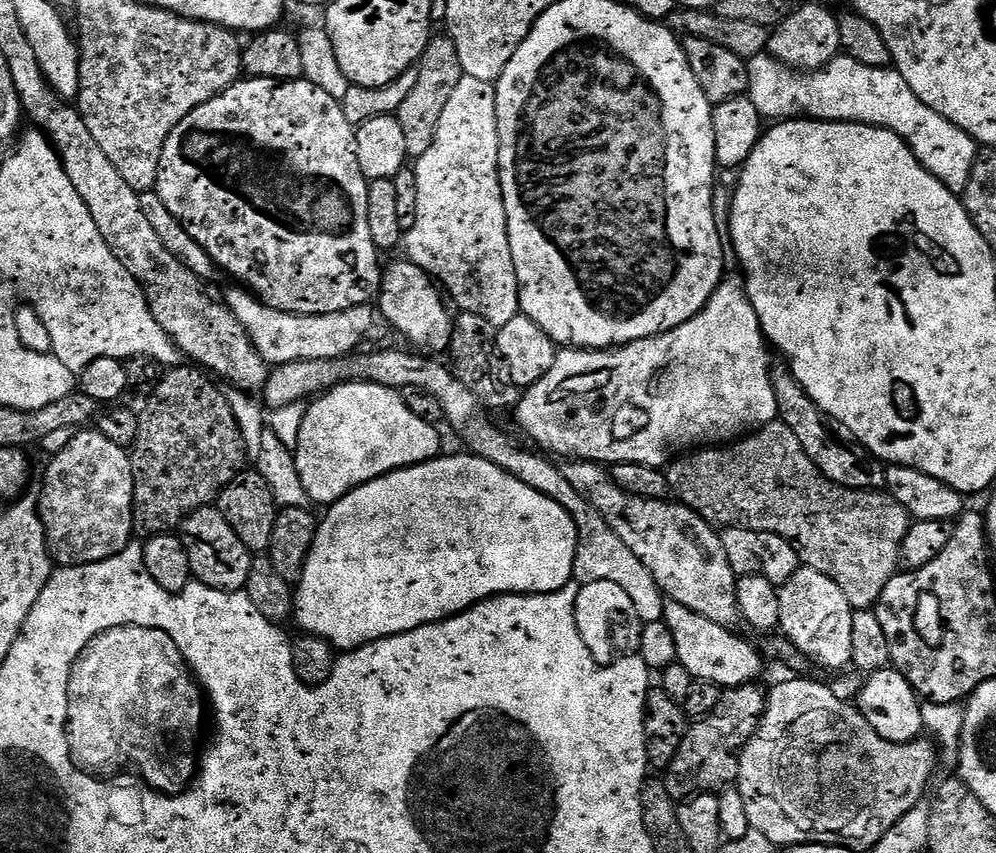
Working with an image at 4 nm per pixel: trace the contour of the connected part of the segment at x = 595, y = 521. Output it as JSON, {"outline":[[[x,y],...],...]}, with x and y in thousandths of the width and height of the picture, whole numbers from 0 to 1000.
{"outline":[[[390,408],[387,413],[362,411],[352,417],[335,419],[334,422],[300,422],[278,427],[270,435],[269,445],[265,449],[264,472],[270,479],[299,474],[329,460],[332,455],[338,455],[341,450],[347,450],[351,445],[370,445],[373,450],[383,450],[399,457],[412,453],[426,455],[432,462],[436,462],[436,467],[442,469],[449,496],[452,495],[458,501],[459,509],[470,519],[469,529],[473,533],[482,535],[488,542],[496,542],[496,546],[520,560],[520,565],[548,579],[569,598],[572,607],[578,613],[580,637],[576,654],[576,675],[579,681],[618,682],[629,692],[634,705],[637,706],[641,725],[646,727],[647,732],[666,727],[669,700],[663,693],[657,673],[653,673],[653,668],[649,668],[649,664],[639,653],[637,645],[633,645],[633,640],[629,640],[629,635],[624,635],[624,631],[620,631],[620,626],[612,621],[604,603],[600,603],[600,598],[596,598],[596,593],[592,593],[592,589],[588,589],[588,584],[584,584],[584,579],[580,579],[580,574],[576,574],[576,570],[568,565],[563,545],[533,524],[521,525],[504,503],[493,497],[486,489],[488,483],[481,467],[462,447],[449,426],[441,427],[438,423],[441,421],[431,420],[418,410],[409,411],[401,413],[398,408]]]}

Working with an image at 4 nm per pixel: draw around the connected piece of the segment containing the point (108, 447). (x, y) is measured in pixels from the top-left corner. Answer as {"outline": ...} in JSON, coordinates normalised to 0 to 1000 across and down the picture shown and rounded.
{"outline":[[[89,504],[77,505],[66,528],[55,531],[44,553],[44,569],[38,580],[38,599],[44,625],[48,632],[48,646],[53,658],[65,666],[102,659],[117,652],[128,638],[134,637],[133,594],[135,593],[135,551],[130,526],[110,518],[102,508]]]}

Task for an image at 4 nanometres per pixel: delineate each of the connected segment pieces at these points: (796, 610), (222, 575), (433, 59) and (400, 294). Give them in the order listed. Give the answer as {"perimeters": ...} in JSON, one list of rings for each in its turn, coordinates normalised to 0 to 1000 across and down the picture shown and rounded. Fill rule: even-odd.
{"perimeters":[[[[804,664],[783,692],[782,740],[793,751],[796,761],[812,769],[827,783],[851,783],[855,776],[853,767],[853,729],[856,714],[849,706],[849,696],[832,675],[816,666]]],[[[220,594],[200,596],[191,601],[183,615],[183,632],[193,665],[193,675],[200,683],[224,694],[248,691],[251,664],[255,655],[254,648],[250,647],[243,631],[235,626],[231,612],[227,612]]],[[[448,40],[435,41],[431,46],[428,59],[417,79],[420,82],[420,97],[412,104],[408,120],[404,120],[404,124],[400,124],[396,132],[398,142],[404,148],[408,161],[408,176],[414,185],[420,185],[428,181],[428,176],[432,176],[432,166],[436,166],[436,157],[440,152],[440,143],[444,138],[448,118],[466,90],[464,72],[460,68],[460,54],[456,54],[456,49]]],[[[409,302],[398,305],[385,315],[382,326],[382,366],[402,394],[411,399],[415,409],[426,415],[449,414],[454,402],[455,372],[446,362],[447,348],[436,332],[435,325]]]]}

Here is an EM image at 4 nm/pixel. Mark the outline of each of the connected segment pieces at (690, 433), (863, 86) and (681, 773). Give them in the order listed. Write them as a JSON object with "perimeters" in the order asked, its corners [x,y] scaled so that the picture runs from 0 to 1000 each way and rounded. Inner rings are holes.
{"perimeters":[[[[724,327],[705,365],[680,381],[679,385],[672,386],[671,389],[663,389],[659,394],[638,399],[613,410],[567,407],[565,410],[559,411],[556,429],[552,429],[552,434],[548,434],[548,438],[540,448],[536,448],[528,456],[523,463],[522,472],[516,479],[516,487],[518,487],[519,495],[522,496],[523,504],[535,516],[533,519],[539,526],[545,528],[555,536],[566,535],[565,537],[597,539],[599,544],[607,546],[637,542],[638,544],[648,544],[654,549],[666,550],[669,542],[692,528],[703,528],[708,523],[727,523],[774,497],[782,489],[783,477],[781,467],[777,467],[775,431],[773,426],[771,427],[773,408],[769,402],[767,390],[763,387],[761,368],[751,352],[748,334],[742,327],[739,328]]],[[[809,5],[809,6],[807,6],[807,7],[805,7],[805,8],[803,8],[803,9],[802,9],[802,11],[801,11],[801,12],[800,12],[800,13],[799,13],[799,11],[798,11],[798,12],[797,12],[797,13],[794,13],[794,14],[793,14],[793,15],[792,15],[792,16],[791,16],[791,19],[790,19],[790,20],[789,20],[789,21],[788,21],[788,22],[787,22],[787,23],[786,23],[786,25],[785,25],[785,27],[781,27],[781,28],[779,28],[779,29],[778,29],[778,32],[777,32],[777,33],[776,33],[776,34],[774,34],[774,38],[773,38],[773,39],[772,39],[772,47],[771,47],[771,54],[770,54],[770,60],[771,60],[771,61],[768,61],[768,62],[767,62],[767,63],[765,63],[765,64],[759,64],[759,66],[758,66],[758,67],[757,67],[757,68],[755,68],[755,69],[753,69],[753,70],[751,70],[751,80],[750,80],[750,87],[751,87],[751,88],[752,88],[752,90],[753,90],[753,96],[752,96],[752,97],[751,97],[751,106],[750,106],[750,109],[749,109],[749,110],[750,110],[750,113],[751,113],[751,115],[752,115],[752,116],[753,116],[753,117],[754,117],[754,118],[755,118],[755,120],[756,120],[756,121],[757,121],[757,124],[759,124],[759,125],[760,125],[760,128],[761,128],[761,131],[762,131],[762,134],[763,134],[763,137],[764,137],[764,140],[767,140],[767,141],[770,141],[770,142],[773,142],[773,143],[786,143],[786,142],[788,142],[788,141],[790,141],[790,140],[802,140],[802,138],[814,138],[814,140],[819,140],[819,141],[829,141],[829,142],[849,142],[849,143],[851,143],[851,144],[856,144],[856,145],[869,145],[869,147],[878,147],[878,148],[879,148],[879,149],[880,149],[880,150],[890,150],[890,151],[893,151],[893,152],[894,152],[894,154],[895,154],[895,155],[896,155],[896,156],[900,156],[900,157],[902,157],[902,159],[903,159],[903,161],[906,161],[906,162],[908,162],[908,164],[909,164],[909,165],[911,165],[911,168],[912,168],[912,170],[913,170],[913,171],[914,171],[914,174],[915,174],[915,176],[916,176],[916,178],[917,178],[917,179],[918,179],[918,182],[919,182],[919,184],[920,184],[920,185],[922,185],[922,188],[923,188],[923,189],[924,189],[924,190],[926,190],[926,192],[927,192],[927,195],[928,195],[928,197],[930,197],[930,198],[932,198],[932,199],[934,199],[934,204],[938,204],[938,205],[939,205],[939,206],[940,206],[940,208],[942,208],[942,210],[944,210],[944,211],[945,211],[945,213],[946,213],[946,215],[948,215],[948,217],[949,217],[949,218],[951,218],[951,219],[952,219],[952,220],[953,220],[953,223],[954,223],[954,224],[955,224],[955,225],[958,225],[958,226],[961,226],[961,227],[966,227],[966,226],[967,226],[967,225],[968,225],[968,224],[969,224],[969,223],[970,223],[970,218],[971,218],[971,217],[972,217],[972,215],[973,215],[973,213],[974,213],[974,199],[975,199],[975,198],[976,198],[976,196],[977,196],[977,195],[978,195],[978,190],[979,190],[979,189],[980,189],[980,184],[981,184],[981,182],[982,182],[982,170],[981,170],[981,168],[980,168],[980,165],[979,165],[979,164],[977,164],[977,163],[976,163],[976,161],[975,161],[975,159],[971,159],[971,157],[970,157],[970,156],[969,156],[969,155],[968,155],[968,154],[967,154],[967,152],[966,152],[966,151],[964,151],[964,150],[963,150],[963,149],[962,149],[962,148],[960,148],[960,147],[959,147],[959,145],[957,145],[957,144],[956,144],[956,143],[954,143],[954,141],[953,141],[953,140],[952,140],[952,138],[946,138],[946,134],[942,134],[942,132],[941,132],[941,131],[940,131],[940,130],[938,130],[938,129],[935,129],[935,127],[933,127],[933,125],[932,125],[932,124],[930,124],[930,122],[929,122],[929,121],[928,121],[928,120],[926,120],[926,117],[925,117],[925,116],[924,116],[924,115],[922,115],[922,113],[921,113],[921,110],[919,110],[919,109],[918,109],[918,106],[916,106],[916,104],[915,104],[915,103],[914,103],[914,98],[913,98],[913,97],[912,97],[912,96],[910,96],[910,91],[907,91],[907,90],[906,90],[906,87],[905,87],[905,86],[904,86],[904,84],[903,84],[903,83],[901,83],[901,82],[900,82],[900,81],[899,81],[899,80],[897,80],[897,79],[894,79],[894,77],[893,77],[893,79],[891,79],[891,80],[886,80],[886,79],[873,79],[873,77],[866,77],[866,75],[865,75],[865,74],[863,74],[863,73],[861,73],[861,72],[860,72],[860,70],[859,70],[859,69],[855,69],[855,68],[853,68],[853,67],[852,67],[852,66],[848,66],[848,64],[846,64],[846,63],[843,63],[843,62],[844,62],[844,59],[845,59],[845,57],[844,57],[844,45],[843,45],[843,43],[842,43],[842,34],[841,34],[841,26],[840,26],[840,18],[839,18],[839,16],[838,16],[838,15],[837,15],[837,14],[835,14],[835,15],[834,15],[834,14],[833,14],[833,13],[832,13],[832,12],[831,12],[831,11],[830,11],[830,9],[829,9],[829,8],[827,8],[827,7],[825,7],[825,6],[823,6],[823,5]],[[774,61],[775,61],[775,62],[776,62],[776,63],[777,63],[777,64],[778,64],[778,66],[779,66],[779,67],[780,67],[780,68],[781,68],[781,69],[782,69],[782,70],[783,70],[783,72],[785,72],[785,73],[787,73],[787,74],[789,74],[789,75],[791,75],[791,76],[793,76],[793,77],[797,77],[797,79],[799,79],[799,80],[807,80],[807,81],[809,81],[809,82],[817,82],[817,83],[815,83],[815,84],[807,84],[807,86],[805,86],[805,84],[801,84],[801,83],[799,83],[799,82],[797,82],[797,81],[795,81],[795,80],[793,80],[793,79],[791,79],[791,77],[789,77],[789,76],[788,76],[788,75],[787,75],[787,74],[785,74],[785,73],[783,73],[783,72],[782,72],[782,70],[781,70],[781,69],[779,69],[779,68],[777,68],[777,67],[776,67],[776,66],[775,66],[775,64],[774,64]]],[[[756,800],[726,808],[721,828],[717,828],[714,837],[702,841],[692,852],[685,865],[685,875],[681,875],[681,884],[677,884],[677,893],[673,893],[673,898],[665,905],[669,926],[680,940],[701,933],[704,928],[722,931],[738,920],[744,880],[759,859],[771,822],[770,810],[761,803]]]]}

